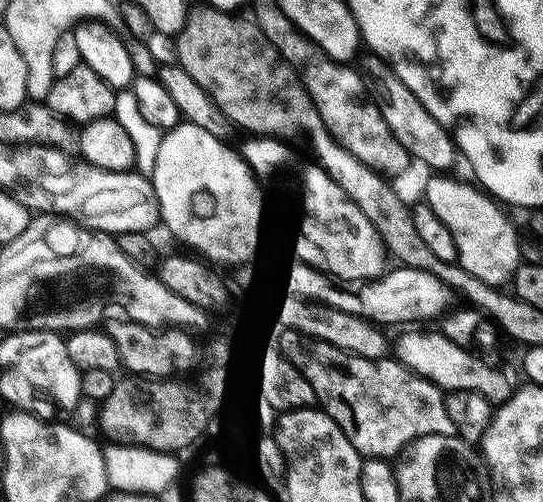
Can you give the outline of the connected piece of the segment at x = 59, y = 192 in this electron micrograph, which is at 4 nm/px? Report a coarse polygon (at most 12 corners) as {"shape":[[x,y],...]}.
{"shape":[[90,164],[48,180],[59,215],[105,234],[160,220],[151,179]]}

